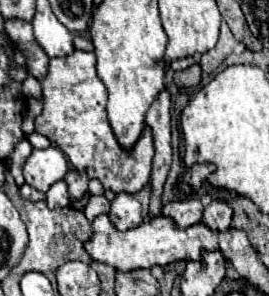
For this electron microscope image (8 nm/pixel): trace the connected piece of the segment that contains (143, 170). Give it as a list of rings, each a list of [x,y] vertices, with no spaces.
[[[75,51],[67,57],[51,59],[49,73],[41,81],[43,87],[43,111],[35,119],[35,131],[45,135],[53,145],[57,145],[79,171],[87,171],[93,179],[99,179],[105,189],[113,193],[137,193],[141,191],[151,177],[151,159],[153,159],[153,136],[149,127],[145,127],[141,139],[135,144],[135,151],[125,153],[107,119],[105,111],[105,85],[97,79],[95,53]]]

